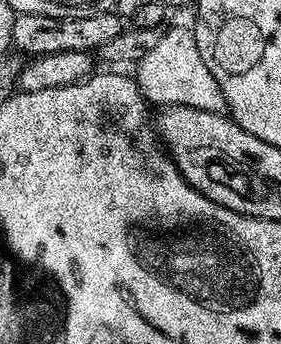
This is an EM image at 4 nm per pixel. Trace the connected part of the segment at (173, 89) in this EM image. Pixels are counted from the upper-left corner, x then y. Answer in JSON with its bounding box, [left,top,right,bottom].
[136,28,226,113]

